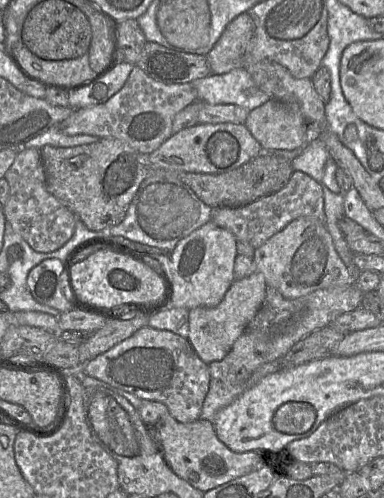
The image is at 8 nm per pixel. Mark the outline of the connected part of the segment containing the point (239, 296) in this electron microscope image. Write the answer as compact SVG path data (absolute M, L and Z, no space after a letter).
M262 273L234 280L223 300L215 307L196 307L189 310L188 341L196 354L210 364L222 360L261 308L266 296L266 280Z

